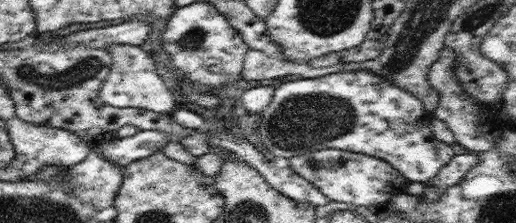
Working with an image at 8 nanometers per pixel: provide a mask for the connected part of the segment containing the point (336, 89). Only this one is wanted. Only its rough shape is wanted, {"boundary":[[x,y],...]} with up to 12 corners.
{"boundary":[[372,72],[275,88],[257,127],[288,159],[368,153],[426,182],[455,155]]}

